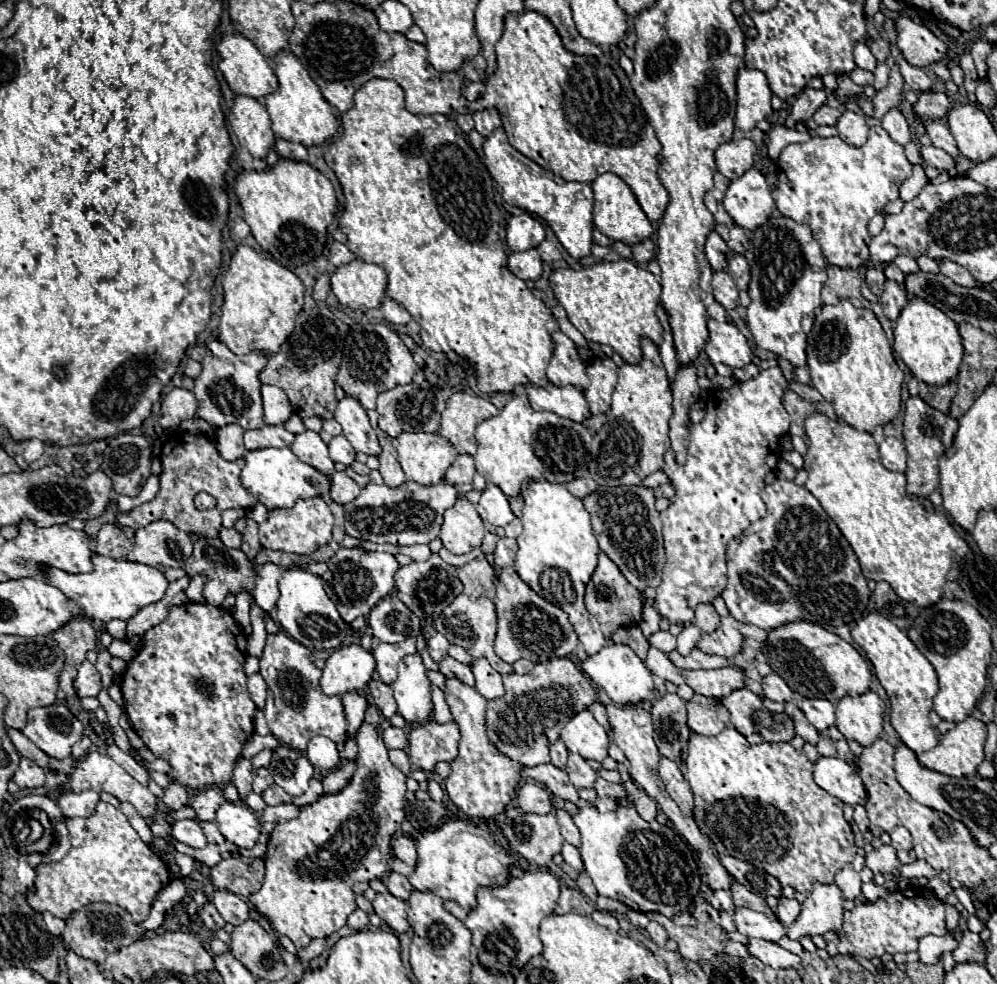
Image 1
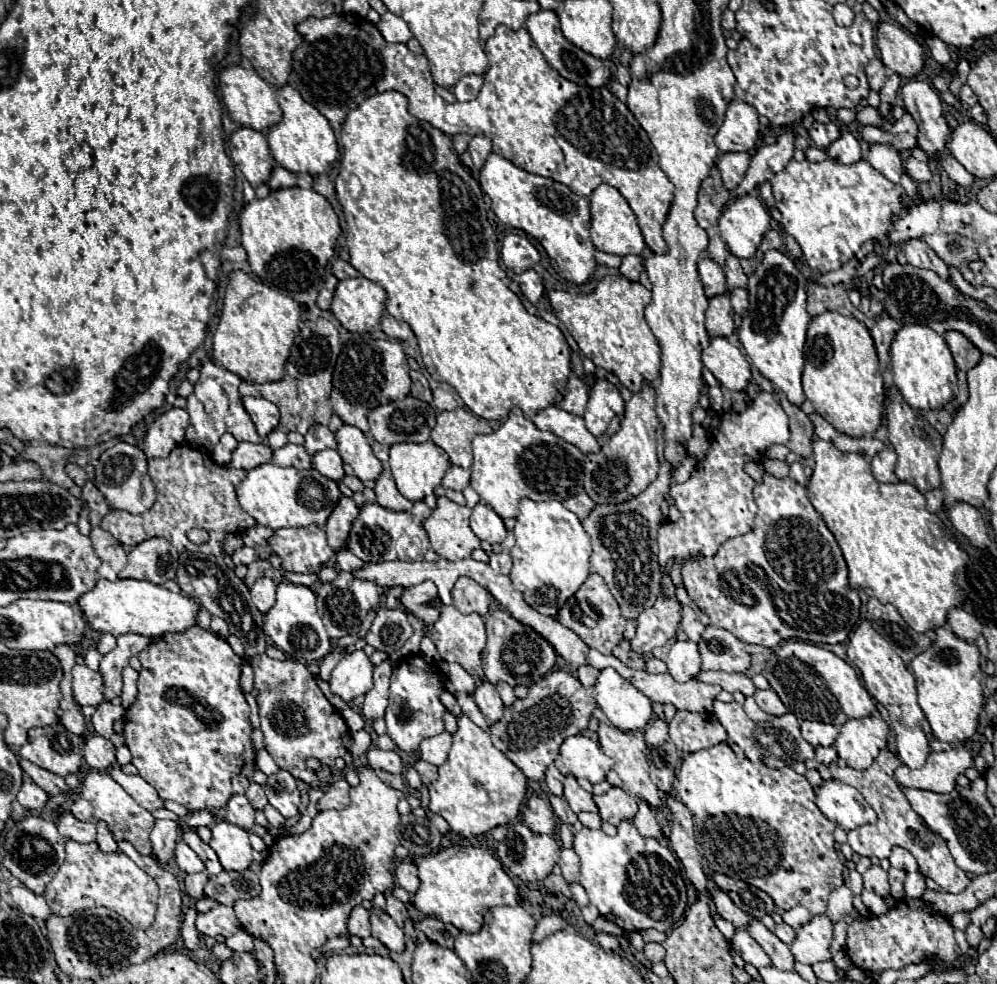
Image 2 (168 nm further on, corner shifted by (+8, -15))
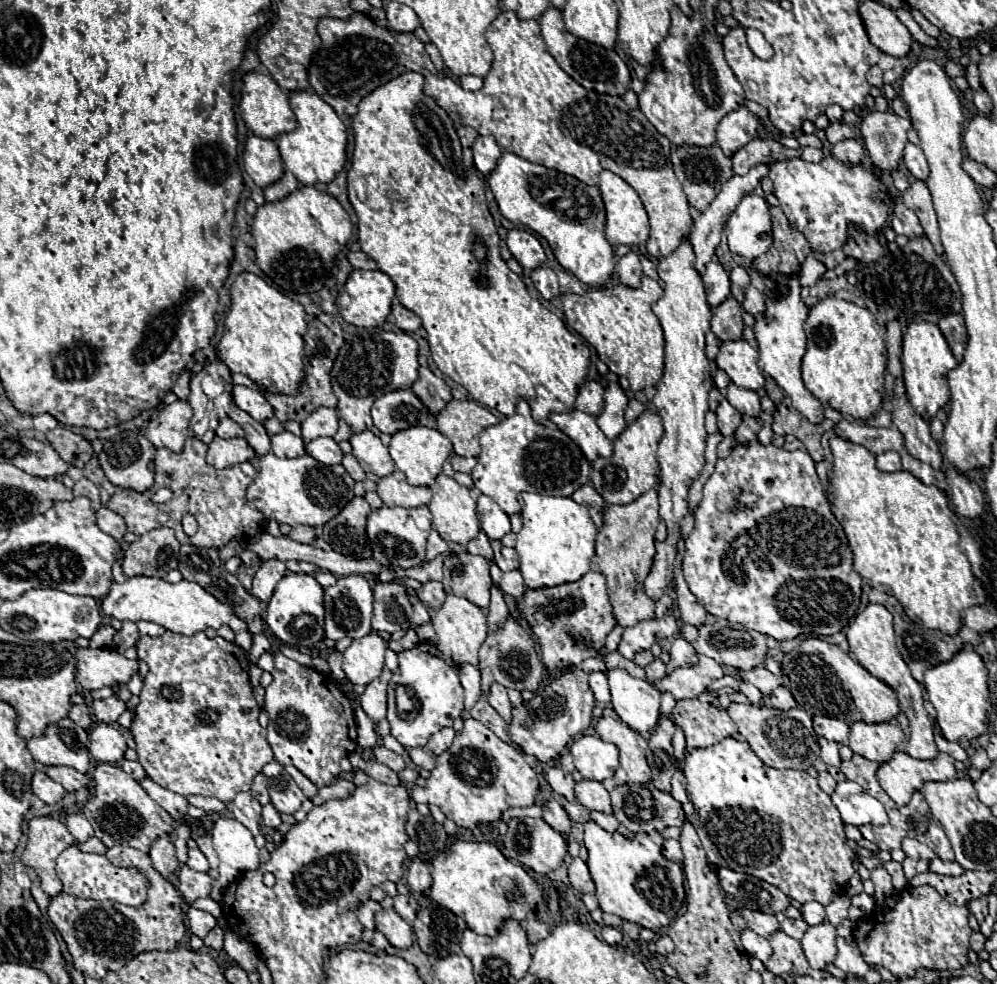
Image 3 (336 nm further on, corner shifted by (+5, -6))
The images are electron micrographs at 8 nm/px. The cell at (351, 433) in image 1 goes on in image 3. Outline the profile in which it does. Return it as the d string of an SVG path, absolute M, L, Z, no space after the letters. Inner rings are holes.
M370 430L354 434L350 438L350 444L354 448L352 454L356 456L364 472L372 472L376 476L388 476L394 472L394 460L388 454L388 448Z

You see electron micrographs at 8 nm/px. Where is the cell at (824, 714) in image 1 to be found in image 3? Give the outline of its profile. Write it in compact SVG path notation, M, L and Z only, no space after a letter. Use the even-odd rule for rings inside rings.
M816 716L814 718L814 732L818 736L824 736L826 740L834 740L840 744L848 744L848 734L850 728L846 722L838 718L828 718L828 716Z

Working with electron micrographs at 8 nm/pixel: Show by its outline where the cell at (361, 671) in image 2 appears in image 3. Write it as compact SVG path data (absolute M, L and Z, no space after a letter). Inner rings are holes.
M370 632L364 638L352 640L344 650L342 668L352 684L370 684L380 676L384 668L386 640L378 632Z

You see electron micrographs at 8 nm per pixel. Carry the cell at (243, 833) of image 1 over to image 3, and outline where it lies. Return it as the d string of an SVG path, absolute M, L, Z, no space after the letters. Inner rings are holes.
M218 818L212 828L212 840L220 858L220 878L213 881L210 898L220 902L222 888L226 888L242 872L256 870L260 866L260 850L254 844L252 832L234 818Z

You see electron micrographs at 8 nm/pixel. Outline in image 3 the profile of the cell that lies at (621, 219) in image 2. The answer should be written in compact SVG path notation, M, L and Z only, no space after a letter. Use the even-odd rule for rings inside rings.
M610 170L600 172L600 192L606 204L606 238L612 246L636 246L648 240L648 214L630 184Z

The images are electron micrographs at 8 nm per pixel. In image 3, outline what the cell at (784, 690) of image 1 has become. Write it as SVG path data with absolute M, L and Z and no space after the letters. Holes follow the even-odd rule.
M776 688L770 696L768 696L768 700L770 700L770 706L772 708L778 708L778 710L790 710L790 708L796 708L796 700L792 698L792 694L790 694L790 690L786 690L786 688Z

